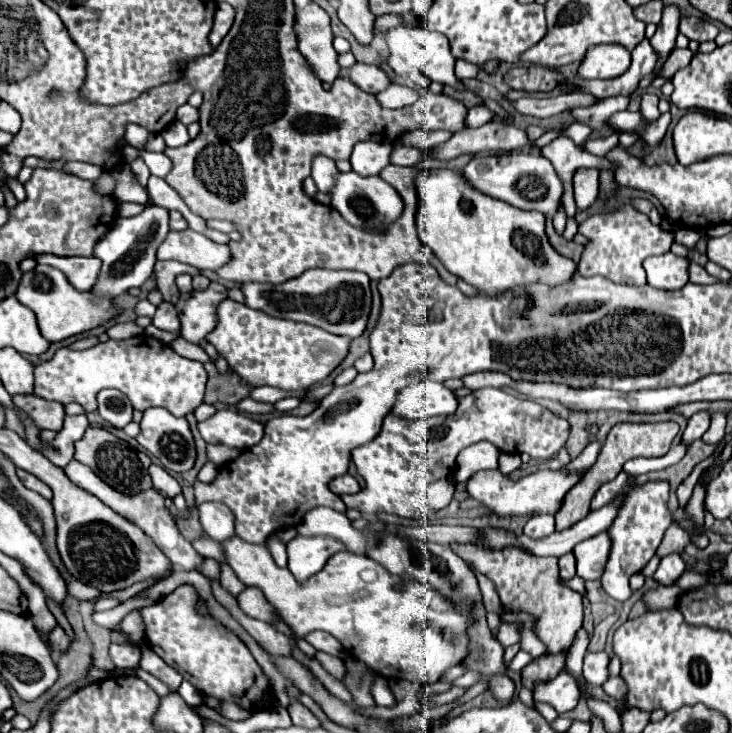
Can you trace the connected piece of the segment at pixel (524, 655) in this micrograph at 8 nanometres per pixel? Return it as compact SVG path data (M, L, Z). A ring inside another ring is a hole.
M520 650L520 652L512 658L512 662L510 662L510 666L508 666L508 668L510 668L510 670L514 670L514 672L520 672L520 670L530 662L530 660L532 660L532 656L530 656L528 652Z

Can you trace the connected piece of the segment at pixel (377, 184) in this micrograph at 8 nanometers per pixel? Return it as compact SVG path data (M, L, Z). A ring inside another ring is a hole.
M356 172L338 174L336 188L332 192L332 206L342 214L342 218L348 224L370 232L386 232L400 218L404 210L400 194L388 182L384 182L380 176L362 178Z

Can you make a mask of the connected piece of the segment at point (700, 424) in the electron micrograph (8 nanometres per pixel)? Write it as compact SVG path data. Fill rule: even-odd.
M698 412L698 414L694 414L694 416L688 420L688 428L684 430L682 440L684 440L686 444L690 444L692 440L700 438L700 436L708 430L708 426L710 426L710 414L708 414L708 412Z

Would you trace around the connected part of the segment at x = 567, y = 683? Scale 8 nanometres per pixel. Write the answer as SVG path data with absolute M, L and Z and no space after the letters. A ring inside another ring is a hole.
M564 670L552 680L536 682L532 688L532 696L536 702L546 702L558 714L564 714L564 712L570 712L578 704L580 688L576 680Z

